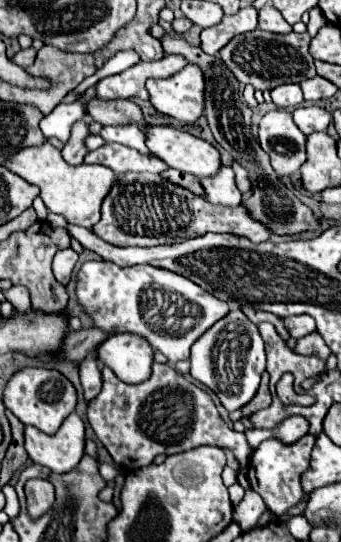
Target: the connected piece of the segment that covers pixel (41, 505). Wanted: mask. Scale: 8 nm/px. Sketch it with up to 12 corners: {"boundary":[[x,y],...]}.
{"boundary":[[28,480],[28,516],[44,516],[54,504],[48,480]]}

